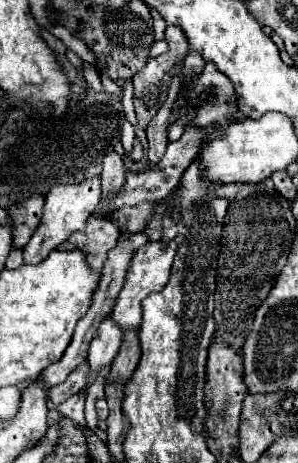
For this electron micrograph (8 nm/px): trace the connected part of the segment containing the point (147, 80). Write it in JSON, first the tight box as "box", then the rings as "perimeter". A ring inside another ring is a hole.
{"box":[132,26,188,128],"perimeter":[[[168,26],[164,36],[170,38],[170,50],[158,58],[150,58],[148,64],[132,78],[134,84],[134,108],[138,128],[146,128],[152,116],[158,112],[162,102],[166,100],[166,90],[170,78],[174,74],[174,64],[182,54],[188,54],[188,40],[184,38],[182,30],[176,26]]]}

